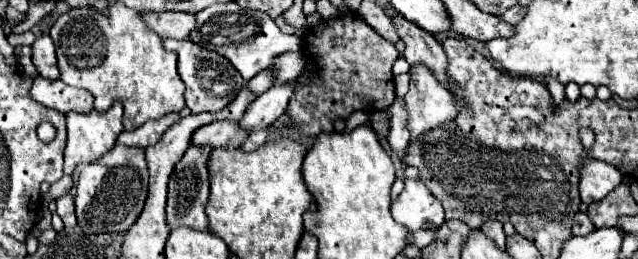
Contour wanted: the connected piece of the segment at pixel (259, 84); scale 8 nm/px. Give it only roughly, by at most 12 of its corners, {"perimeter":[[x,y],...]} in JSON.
{"perimeter":[[263,69],[247,83],[255,95],[273,85],[273,69]]}

